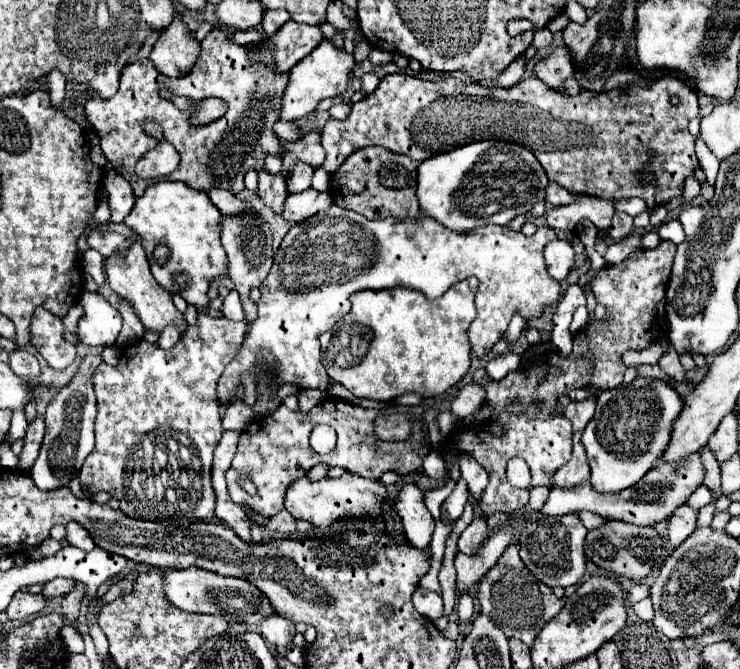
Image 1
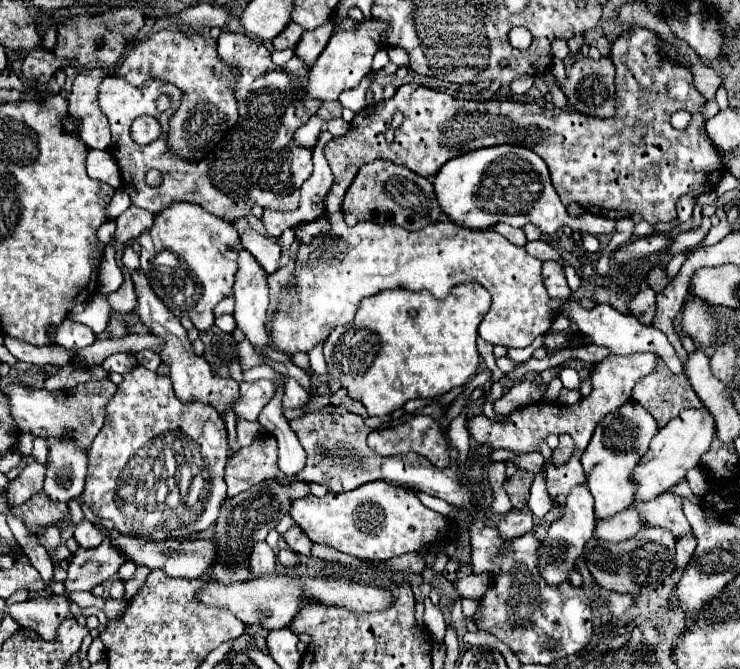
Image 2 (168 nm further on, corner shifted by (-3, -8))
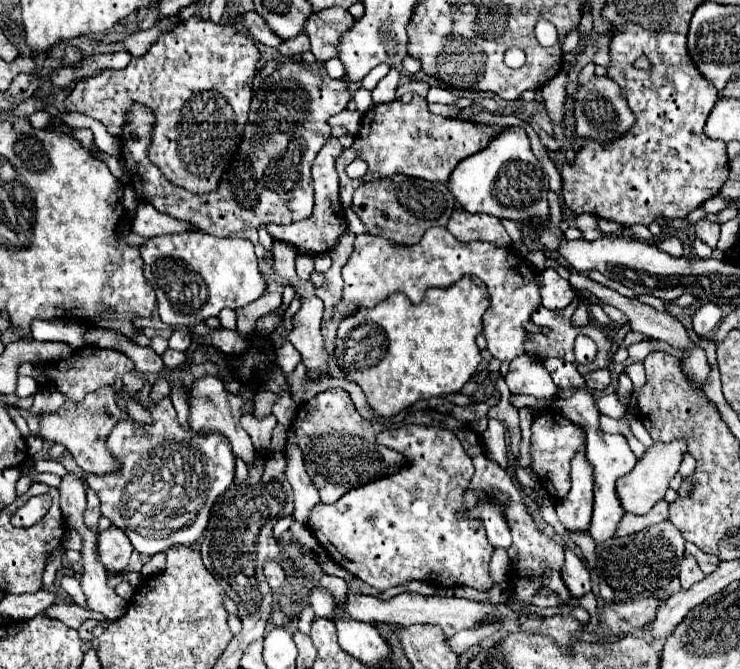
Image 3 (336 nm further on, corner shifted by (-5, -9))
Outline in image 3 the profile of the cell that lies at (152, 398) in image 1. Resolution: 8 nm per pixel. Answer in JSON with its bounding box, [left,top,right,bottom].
[84,397,234,555]

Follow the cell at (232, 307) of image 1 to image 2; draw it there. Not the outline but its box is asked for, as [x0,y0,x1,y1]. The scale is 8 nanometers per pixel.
[216,314,236,334]

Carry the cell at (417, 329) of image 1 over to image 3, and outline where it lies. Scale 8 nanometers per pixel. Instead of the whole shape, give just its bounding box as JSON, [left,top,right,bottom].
[336,275,488,415]

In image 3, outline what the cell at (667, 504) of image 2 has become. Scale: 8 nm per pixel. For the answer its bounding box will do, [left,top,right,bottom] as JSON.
[686,543,720,575]

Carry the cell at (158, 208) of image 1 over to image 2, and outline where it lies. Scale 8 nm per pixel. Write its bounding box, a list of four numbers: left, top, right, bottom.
[136,202,242,330]

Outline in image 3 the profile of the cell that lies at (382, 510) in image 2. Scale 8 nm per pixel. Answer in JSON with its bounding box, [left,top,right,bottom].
[306,425,494,591]

